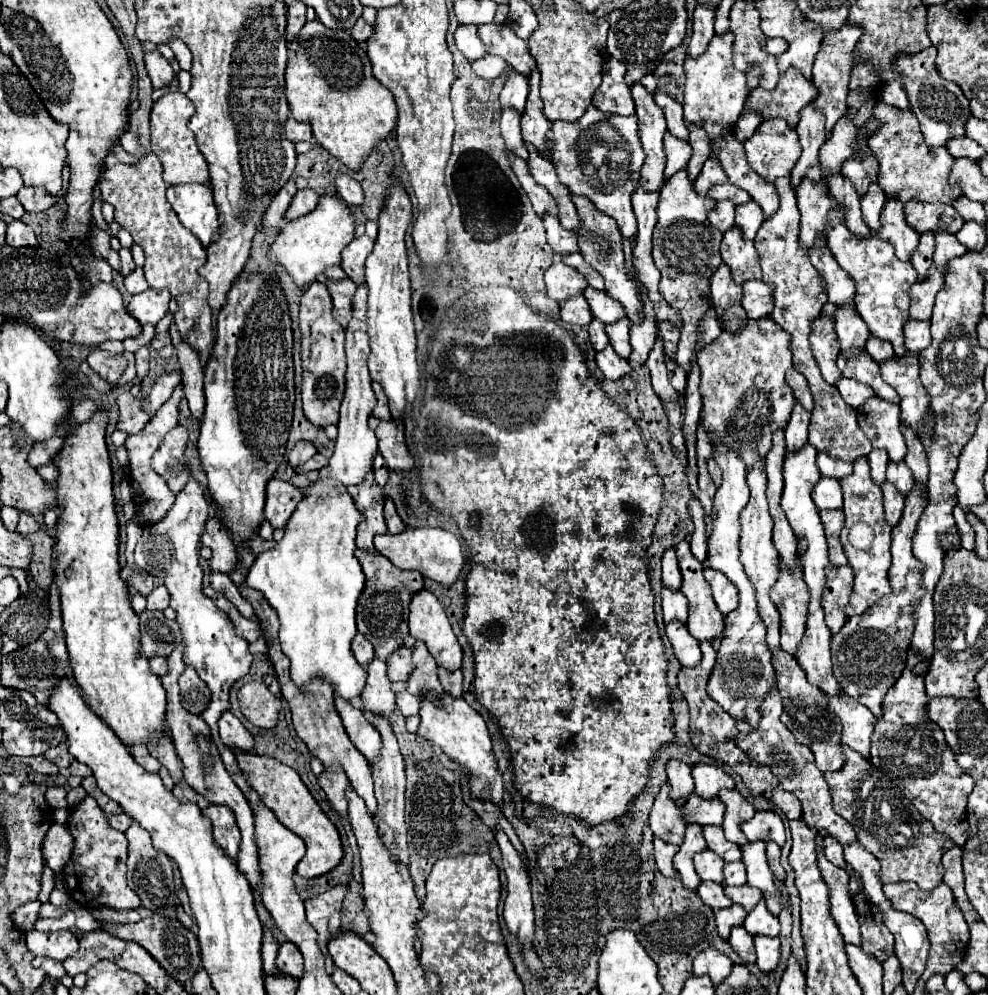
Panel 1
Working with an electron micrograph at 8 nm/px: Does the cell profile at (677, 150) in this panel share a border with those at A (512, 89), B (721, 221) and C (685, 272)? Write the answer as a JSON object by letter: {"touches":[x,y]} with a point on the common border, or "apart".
{"A":"apart","B":"apart","C":{"touches":[674,174]}}

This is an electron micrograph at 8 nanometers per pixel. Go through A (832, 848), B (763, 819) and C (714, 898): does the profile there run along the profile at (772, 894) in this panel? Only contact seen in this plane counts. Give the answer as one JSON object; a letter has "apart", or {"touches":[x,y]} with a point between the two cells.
{"A":"apart","B":{"touches":[759,840]},"C":"apart"}

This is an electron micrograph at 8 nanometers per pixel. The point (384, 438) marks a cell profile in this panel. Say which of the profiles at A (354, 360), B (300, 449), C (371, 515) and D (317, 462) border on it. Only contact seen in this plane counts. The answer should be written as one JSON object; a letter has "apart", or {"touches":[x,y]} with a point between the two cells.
{"A":{"touches":[373,432]},"B":"apart","C":"apart","D":"apart"}

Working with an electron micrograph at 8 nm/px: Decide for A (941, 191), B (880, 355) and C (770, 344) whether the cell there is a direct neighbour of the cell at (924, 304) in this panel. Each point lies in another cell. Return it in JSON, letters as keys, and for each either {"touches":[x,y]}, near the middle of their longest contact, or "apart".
{"A":"apart","B":"apart","C":"apart"}

